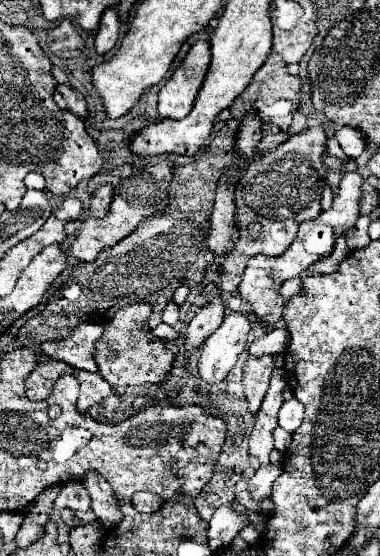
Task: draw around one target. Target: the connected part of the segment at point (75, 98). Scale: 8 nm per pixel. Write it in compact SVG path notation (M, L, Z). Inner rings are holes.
M58 83L58 87L56 87L56 91L64 97L64 101L66 101L66 107L74 113L74 115L78 115L78 117L86 117L86 99L84 99L84 95L80 93L80 91L76 91L74 87L70 87L70 85L60 85Z

